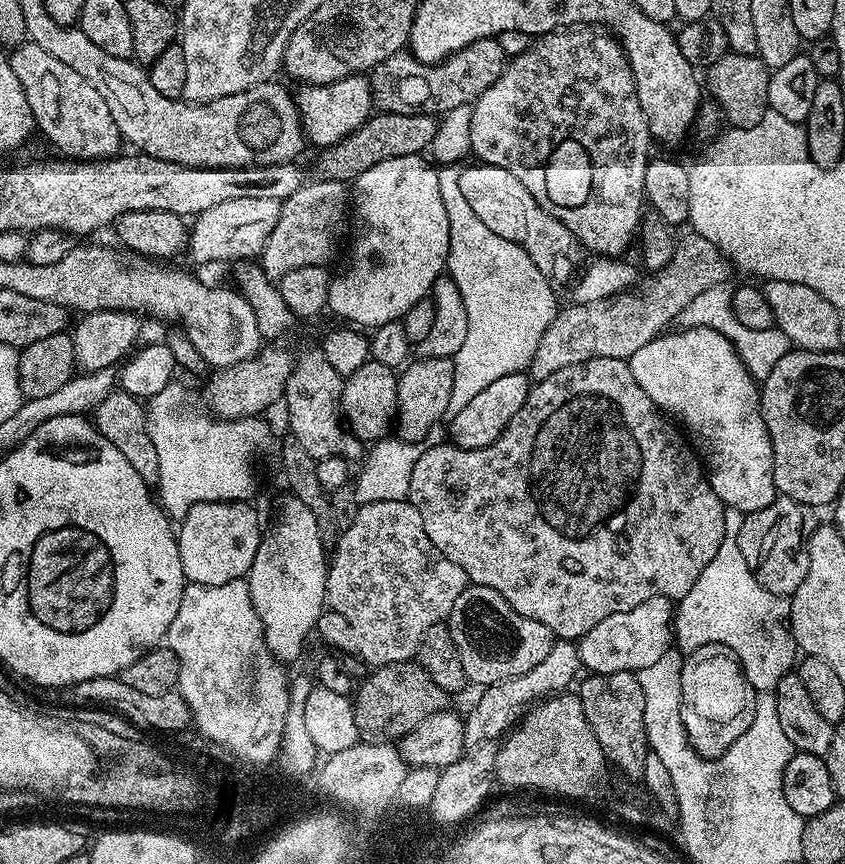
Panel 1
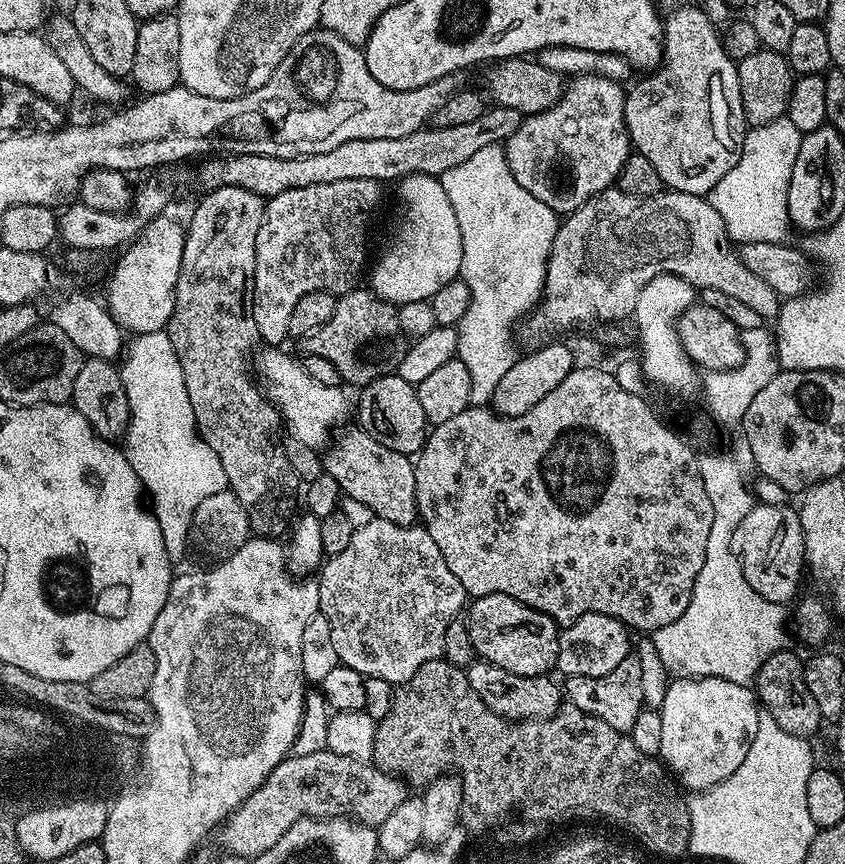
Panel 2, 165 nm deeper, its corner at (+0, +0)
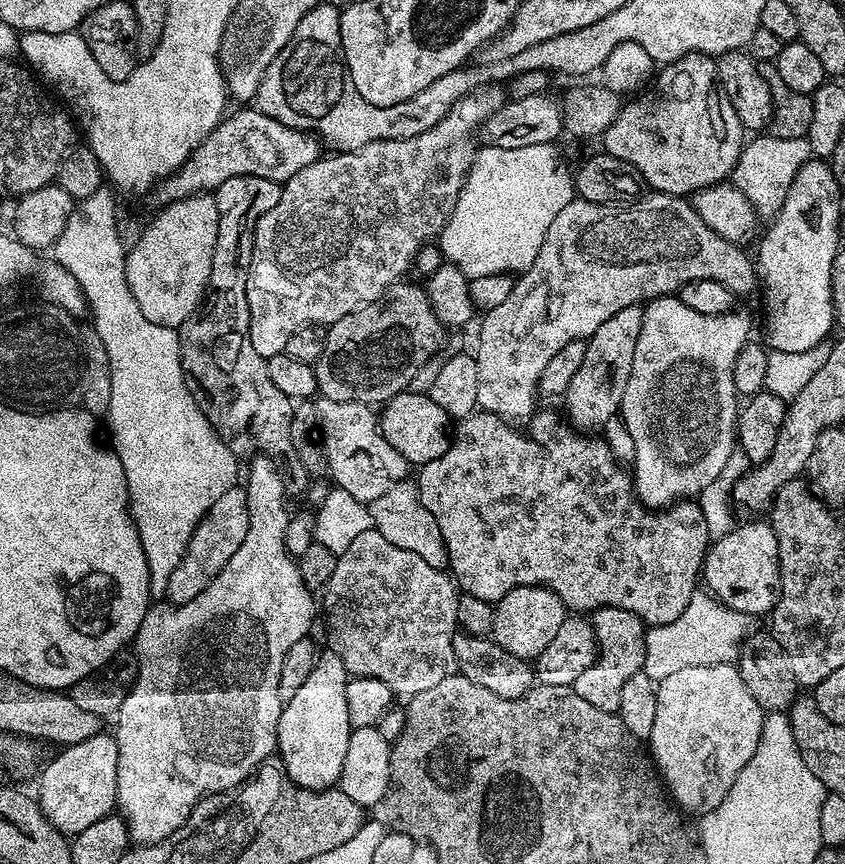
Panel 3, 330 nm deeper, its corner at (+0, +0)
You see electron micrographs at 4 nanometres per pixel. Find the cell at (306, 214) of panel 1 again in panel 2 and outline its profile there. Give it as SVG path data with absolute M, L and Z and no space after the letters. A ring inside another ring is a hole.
M346 178L342 182L318 182L318 186L298 186L294 190L286 190L282 194L271 197L264 205L264 217L262 226L258 226L258 238L256 239L256 265L254 266L254 322L256 323L256 335L265 345L280 346L289 339L288 327L290 326L290 314L294 314L294 306L298 306L298 298L302 294L311 292L331 292L339 298L345 292L351 292L361 283L360 275L365 275L368 260L368 227L372 224L372 215L380 204L381 181L367 180L366 178Z

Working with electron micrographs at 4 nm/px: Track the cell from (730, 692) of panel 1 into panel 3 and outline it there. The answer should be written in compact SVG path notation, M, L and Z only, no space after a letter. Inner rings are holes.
M736 664L686 666L686 670L678 670L675 674L670 674L670 678L659 681L656 689L658 711L650 737L650 755L664 787L668 789L676 807L685 813L713 812L722 798L730 794L730 786L734 786L746 762L754 758L766 713L758 706L758 702L754 702L750 690L746 690L746 682L742 682L742 674Z

